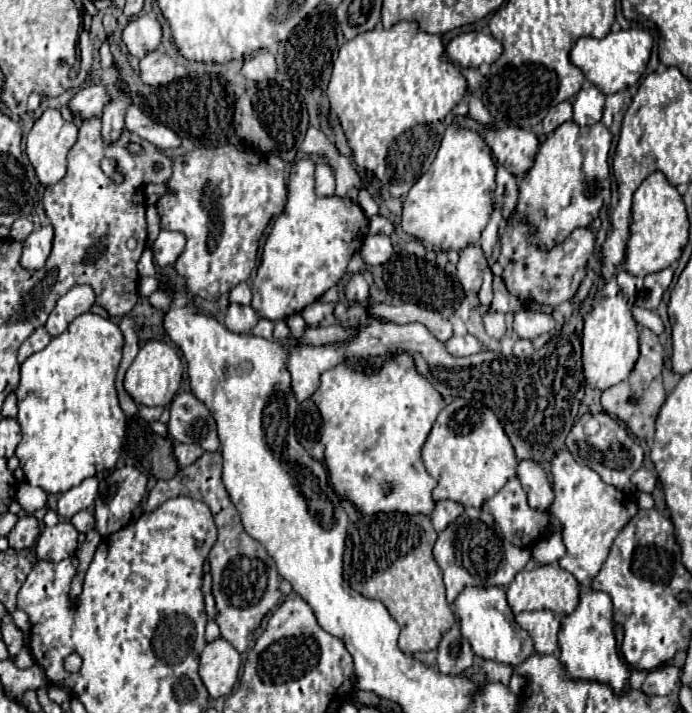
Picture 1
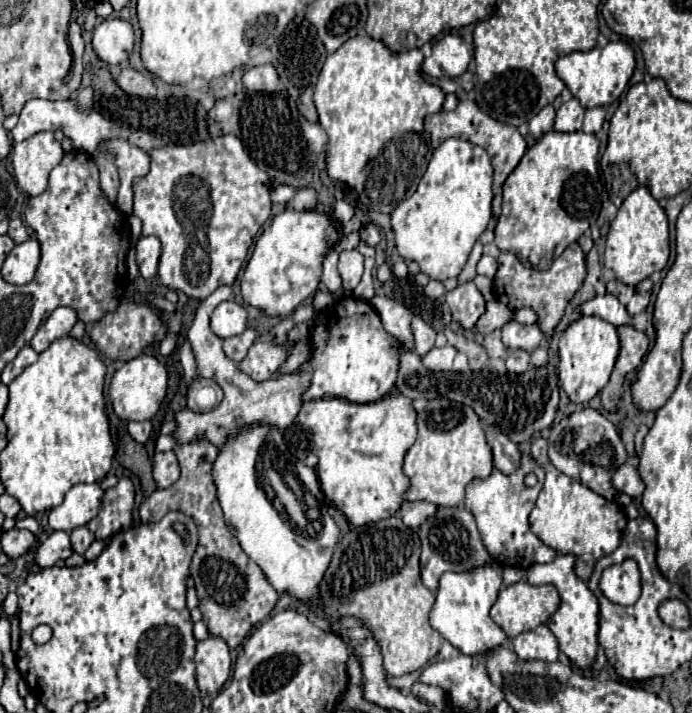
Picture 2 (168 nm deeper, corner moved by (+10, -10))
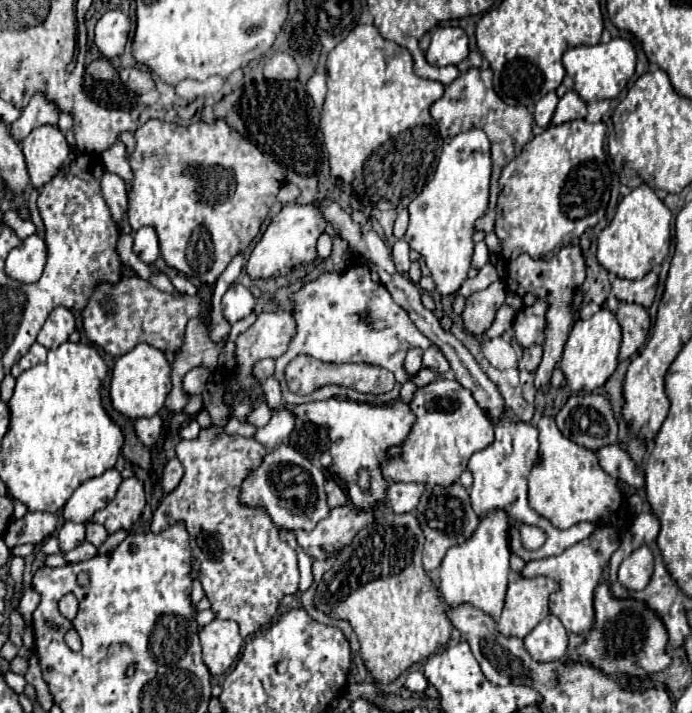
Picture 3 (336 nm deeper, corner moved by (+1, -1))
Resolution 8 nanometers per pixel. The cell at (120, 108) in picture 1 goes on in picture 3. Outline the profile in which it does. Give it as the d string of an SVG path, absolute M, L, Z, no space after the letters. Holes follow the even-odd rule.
M103 174L101 178L101 190L103 198L111 210L113 222L117 222L117 228L123 234L131 234L131 226L127 222L127 188L121 176L117 174Z

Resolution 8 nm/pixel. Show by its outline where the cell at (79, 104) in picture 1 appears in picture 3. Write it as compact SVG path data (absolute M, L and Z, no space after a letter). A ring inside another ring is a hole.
M35 94L27 108L21 112L19 120L15 120L9 130L11 130L11 136L21 142L33 128L39 128L43 124L57 124L57 118L59 118L59 108L49 102L43 94Z

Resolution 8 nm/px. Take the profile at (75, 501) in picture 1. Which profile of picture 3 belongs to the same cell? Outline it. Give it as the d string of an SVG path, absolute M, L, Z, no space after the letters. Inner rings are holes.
M115 468L107 470L99 478L83 482L67 500L63 508L63 518L83 524L89 522L97 510L105 508L115 498L119 484L121 484L121 474Z

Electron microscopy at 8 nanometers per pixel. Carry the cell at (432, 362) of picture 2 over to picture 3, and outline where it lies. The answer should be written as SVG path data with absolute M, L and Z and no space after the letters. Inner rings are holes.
M431 346L423 352L423 368L433 370L437 376L445 376L449 372L449 362L437 346Z

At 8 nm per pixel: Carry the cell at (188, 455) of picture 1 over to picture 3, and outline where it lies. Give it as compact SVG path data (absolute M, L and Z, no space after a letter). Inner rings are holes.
M173 458L171 462L167 462L165 470L163 470L163 478L161 478L161 486L163 486L163 492L169 494L177 488L177 484L181 482L183 478L183 466L177 458Z

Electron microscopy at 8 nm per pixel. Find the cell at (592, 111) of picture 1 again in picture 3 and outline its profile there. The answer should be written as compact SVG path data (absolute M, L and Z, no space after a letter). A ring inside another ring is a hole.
M569 90L557 104L555 114L553 114L553 124L563 124L563 122L571 122L577 118L585 118L587 116L587 104L579 98L577 92Z

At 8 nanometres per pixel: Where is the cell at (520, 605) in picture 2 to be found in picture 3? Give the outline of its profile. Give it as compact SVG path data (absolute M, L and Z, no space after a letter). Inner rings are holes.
M511 572L505 608L497 618L497 630L503 636L525 638L541 618L549 616L549 594L557 588L557 582L547 576L523 578Z

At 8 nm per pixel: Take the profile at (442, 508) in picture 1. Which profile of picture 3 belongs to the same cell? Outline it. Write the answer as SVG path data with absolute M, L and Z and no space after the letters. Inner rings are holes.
M391 482L387 486L389 506L393 506L395 514L411 512L417 508L423 490L425 490L425 486L417 484L417 482Z

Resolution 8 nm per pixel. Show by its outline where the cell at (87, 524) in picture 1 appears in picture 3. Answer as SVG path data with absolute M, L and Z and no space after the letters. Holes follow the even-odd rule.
M93 522L87 524L87 542L91 542L93 546L99 548L99 546L105 542L107 536L109 536L109 534L107 534L107 530L105 530L101 524L93 524Z

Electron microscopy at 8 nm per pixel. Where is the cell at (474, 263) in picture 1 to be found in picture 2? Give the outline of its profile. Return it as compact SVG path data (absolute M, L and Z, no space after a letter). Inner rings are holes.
M474 281L468 283L460 283L456 289L446 293L446 303L452 311L452 317L464 327L464 329L472 329L478 321L478 317L484 313L484 297L482 293L476 289Z

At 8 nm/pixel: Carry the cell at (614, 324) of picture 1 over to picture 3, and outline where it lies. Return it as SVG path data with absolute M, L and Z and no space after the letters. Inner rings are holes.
M599 310L587 320L577 320L569 332L559 368L565 374L567 386L573 392L593 392L601 388L617 368L617 354L621 346L621 326L613 312Z

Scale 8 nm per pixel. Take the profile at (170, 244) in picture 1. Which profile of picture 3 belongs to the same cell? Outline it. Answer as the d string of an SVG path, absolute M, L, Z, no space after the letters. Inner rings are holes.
M145 226L137 232L133 232L133 252L145 262L153 264L159 258L159 242L153 228Z

